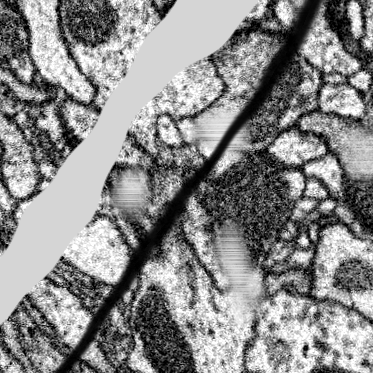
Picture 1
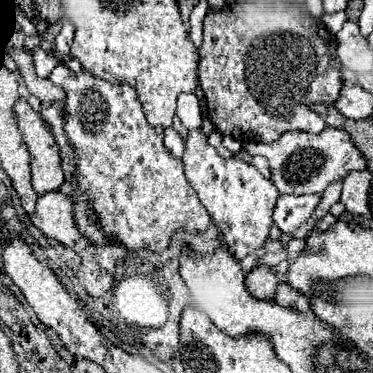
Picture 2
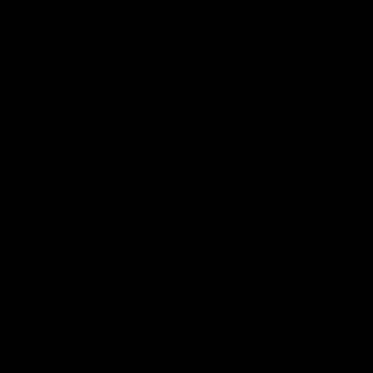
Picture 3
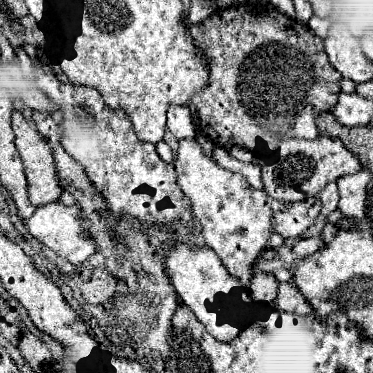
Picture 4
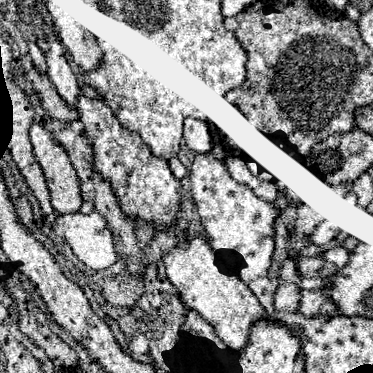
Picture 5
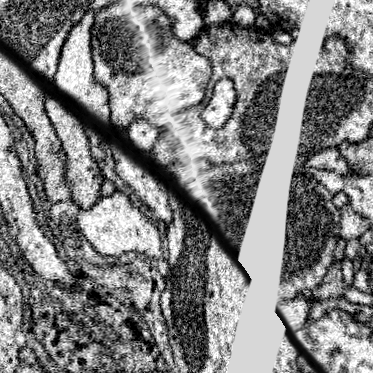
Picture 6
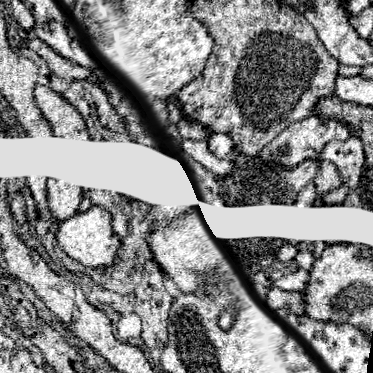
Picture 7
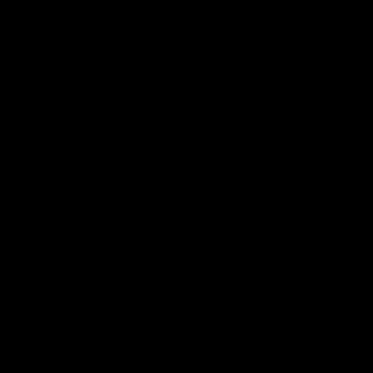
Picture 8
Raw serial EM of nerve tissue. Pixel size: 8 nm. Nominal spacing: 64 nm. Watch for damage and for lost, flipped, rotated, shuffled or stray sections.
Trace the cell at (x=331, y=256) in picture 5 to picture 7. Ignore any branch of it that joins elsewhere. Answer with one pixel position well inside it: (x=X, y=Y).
(x=306, y=259)

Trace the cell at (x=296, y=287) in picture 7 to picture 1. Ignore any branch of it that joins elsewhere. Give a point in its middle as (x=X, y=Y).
(x=303, y=258)

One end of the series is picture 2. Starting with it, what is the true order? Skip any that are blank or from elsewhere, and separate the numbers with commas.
2, 4, 5, 7, 1, 6

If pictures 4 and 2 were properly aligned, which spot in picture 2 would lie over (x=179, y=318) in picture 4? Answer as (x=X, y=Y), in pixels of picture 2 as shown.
(x=184, y=309)

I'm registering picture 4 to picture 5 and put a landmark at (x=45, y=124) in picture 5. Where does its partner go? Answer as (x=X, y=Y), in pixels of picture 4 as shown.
(x=30, y=113)

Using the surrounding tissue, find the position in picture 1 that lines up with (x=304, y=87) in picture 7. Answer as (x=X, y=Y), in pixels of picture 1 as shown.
(x=283, y=100)

